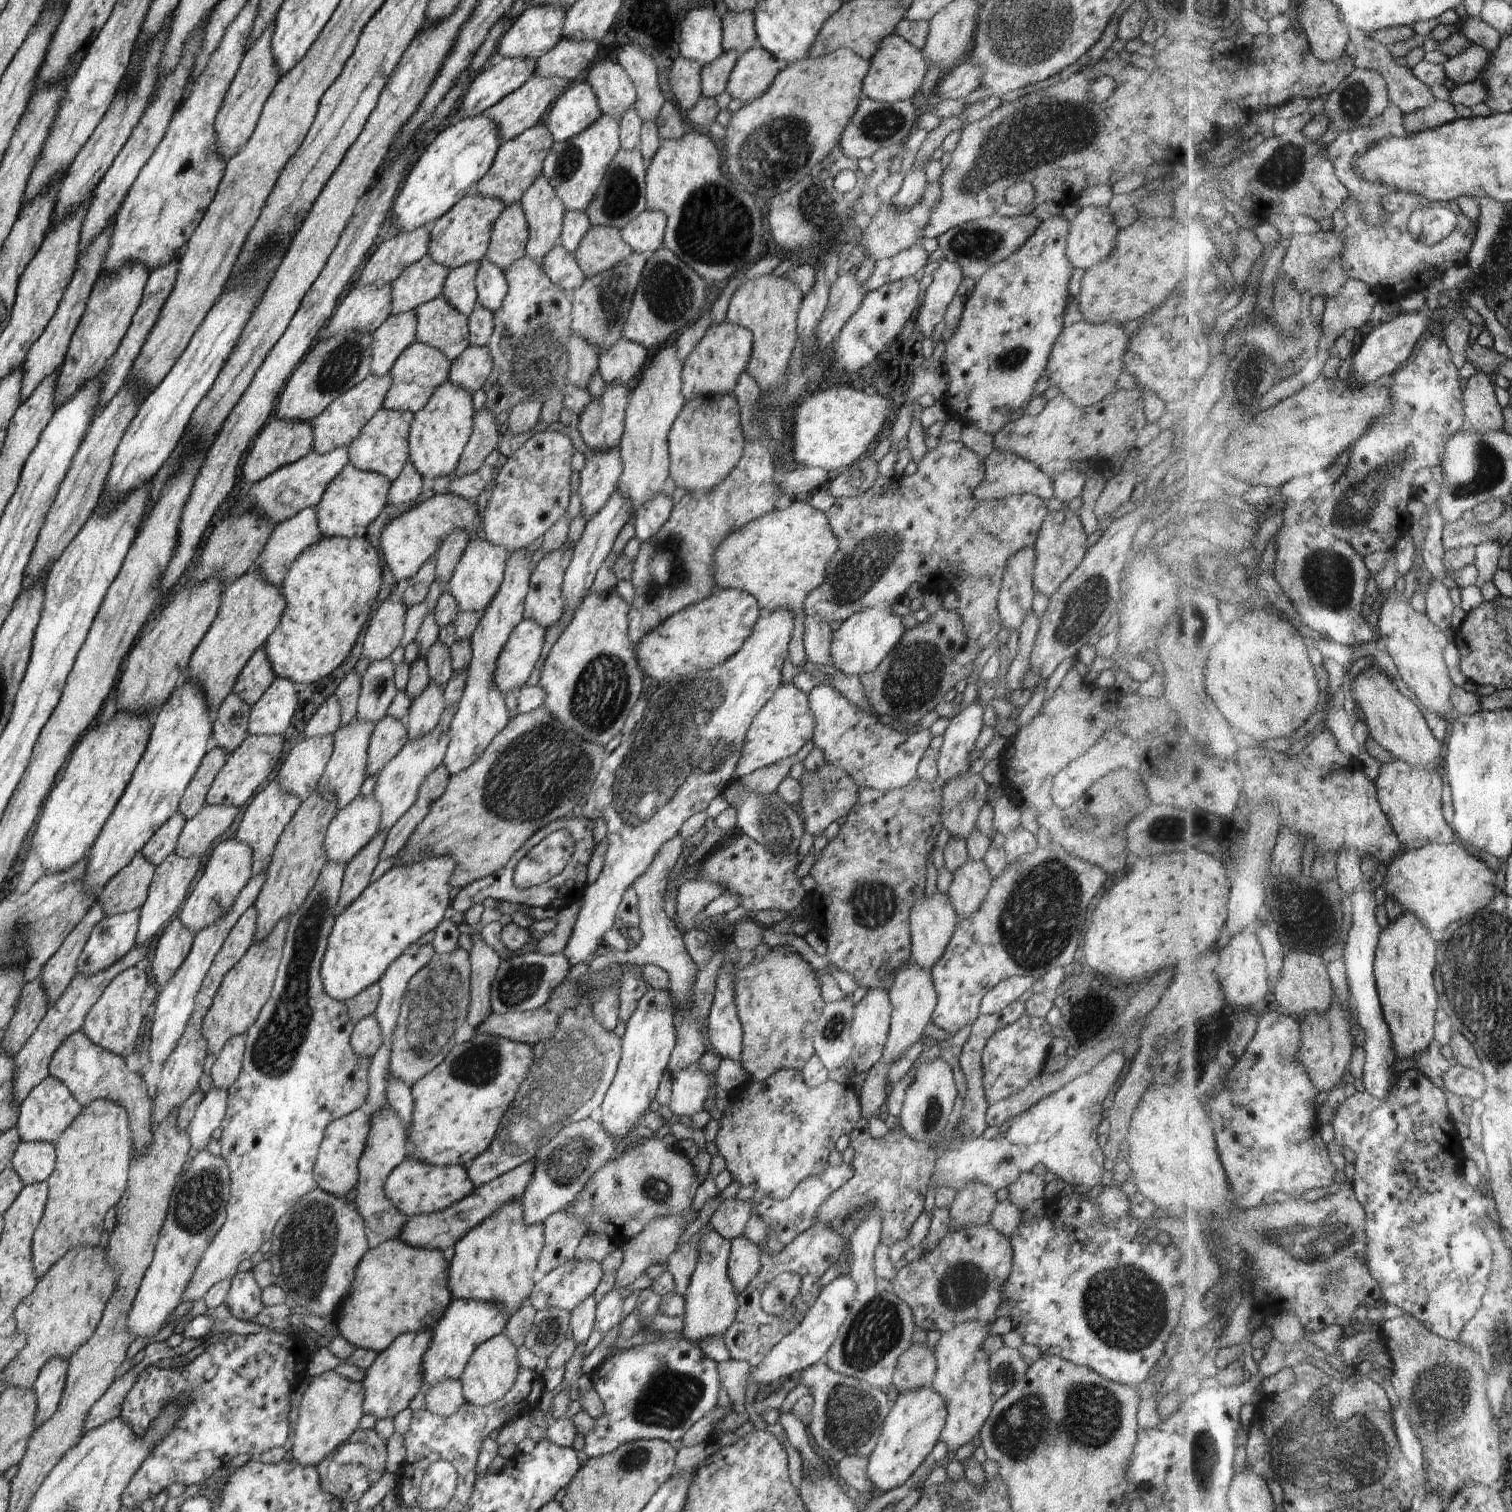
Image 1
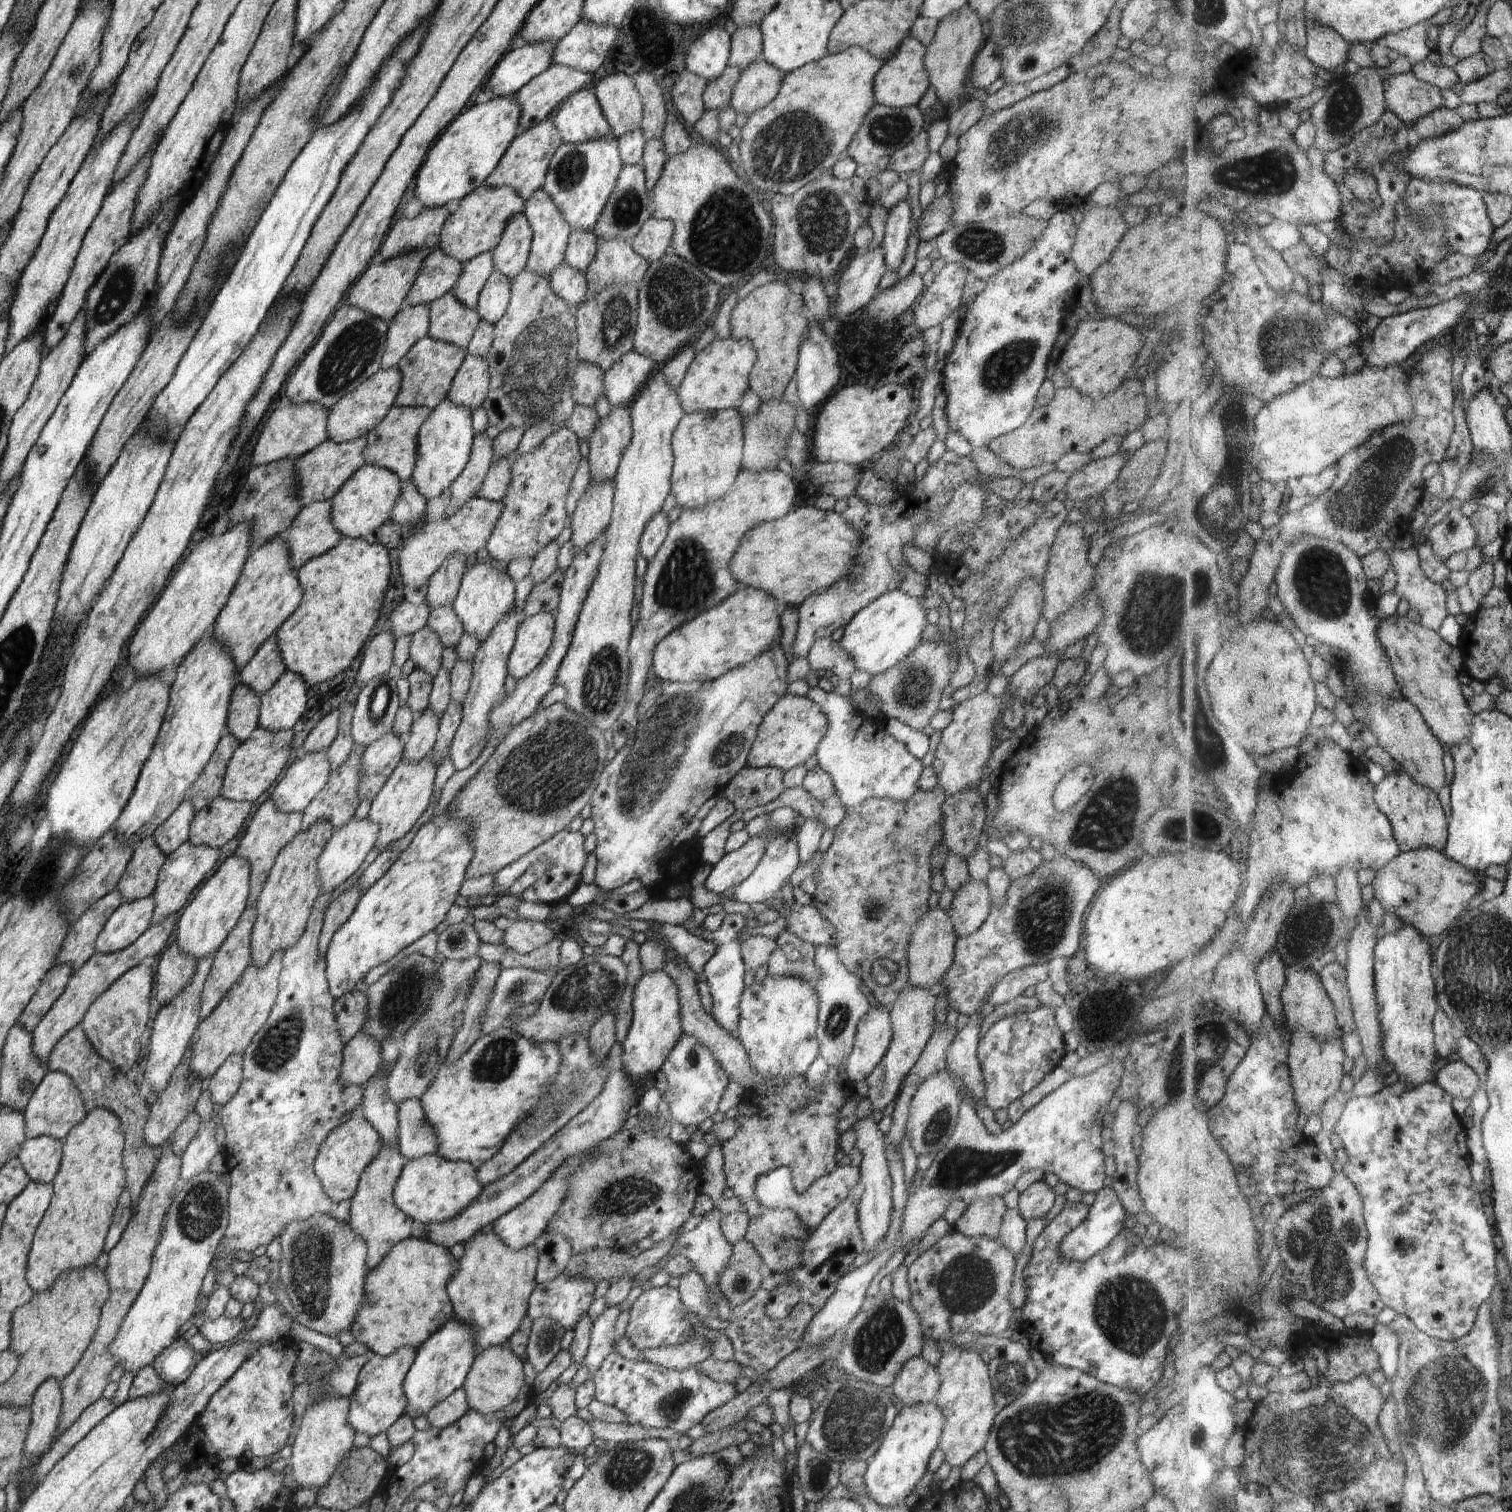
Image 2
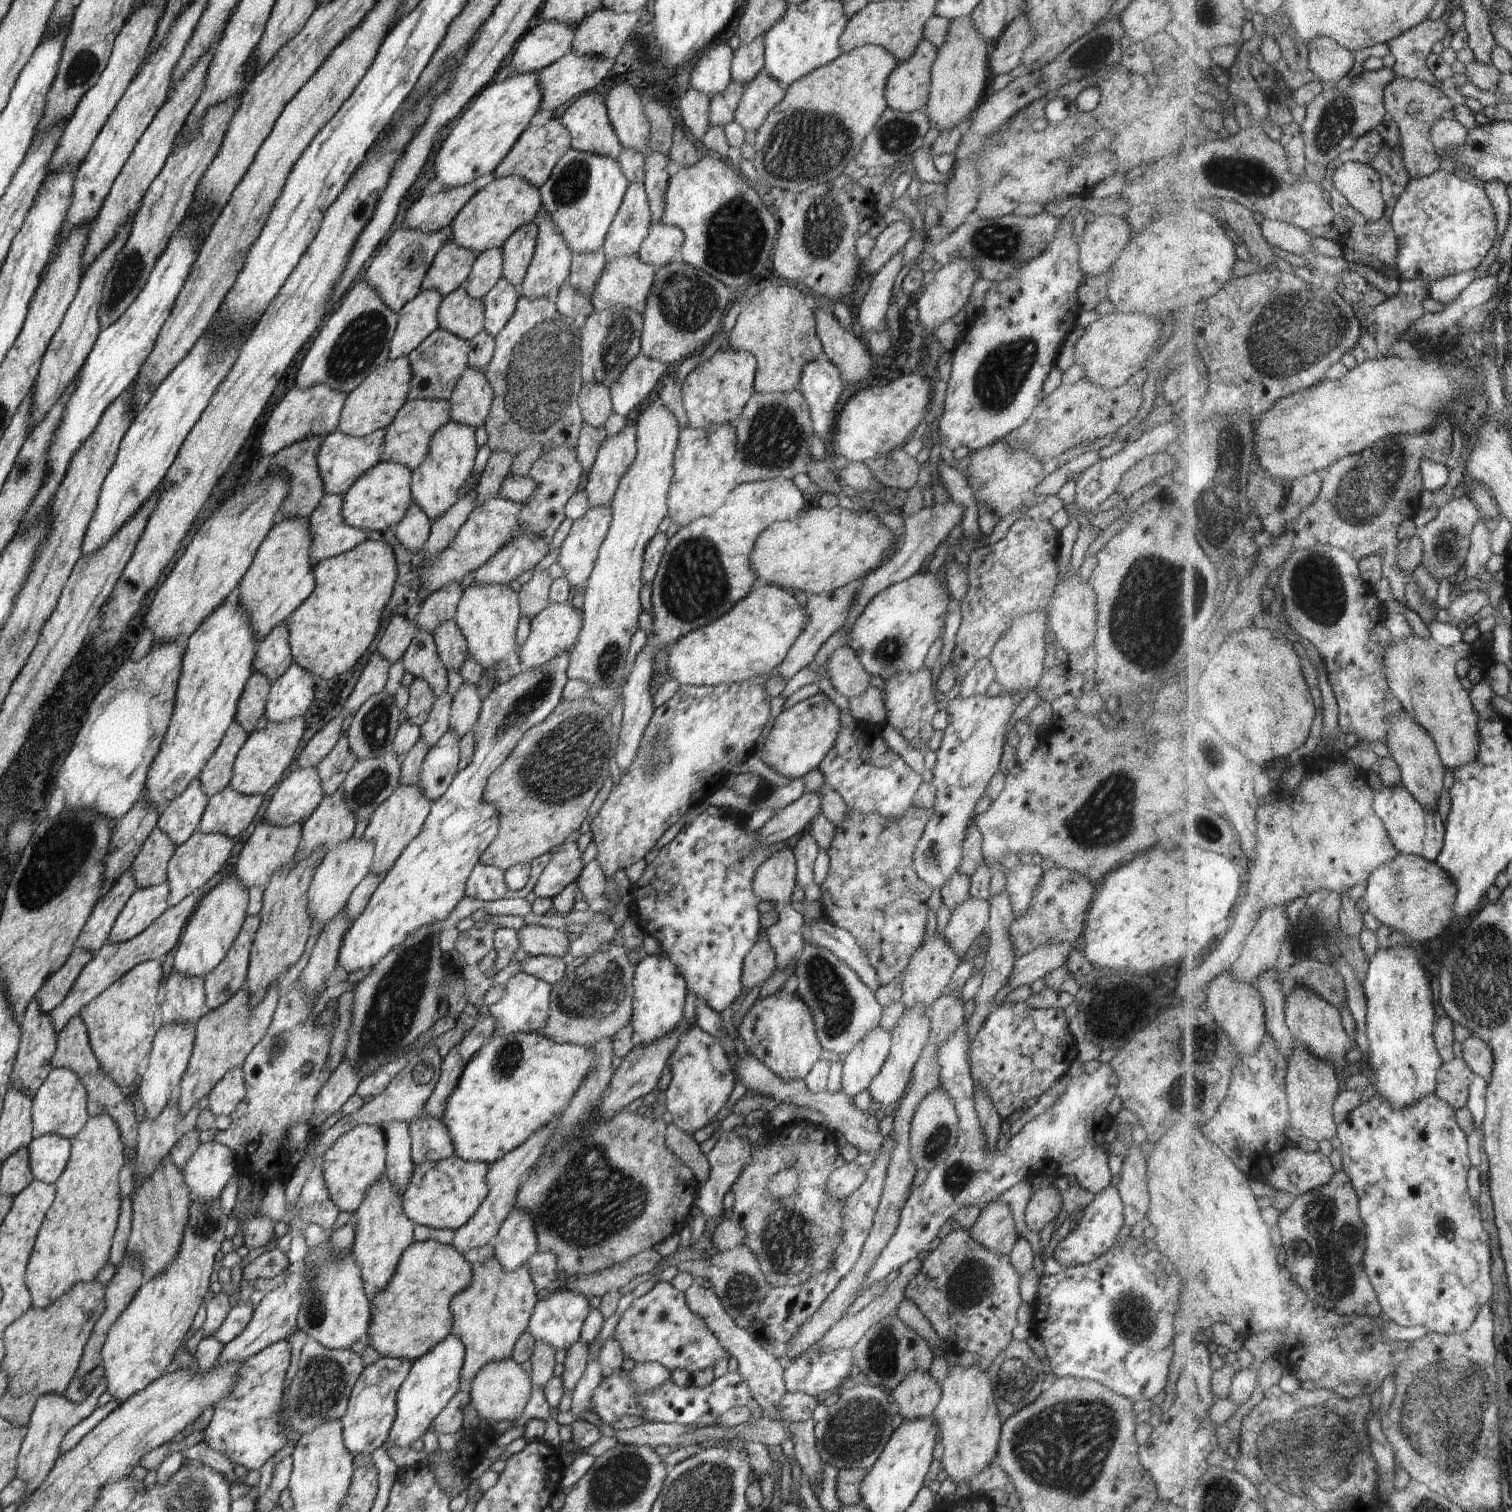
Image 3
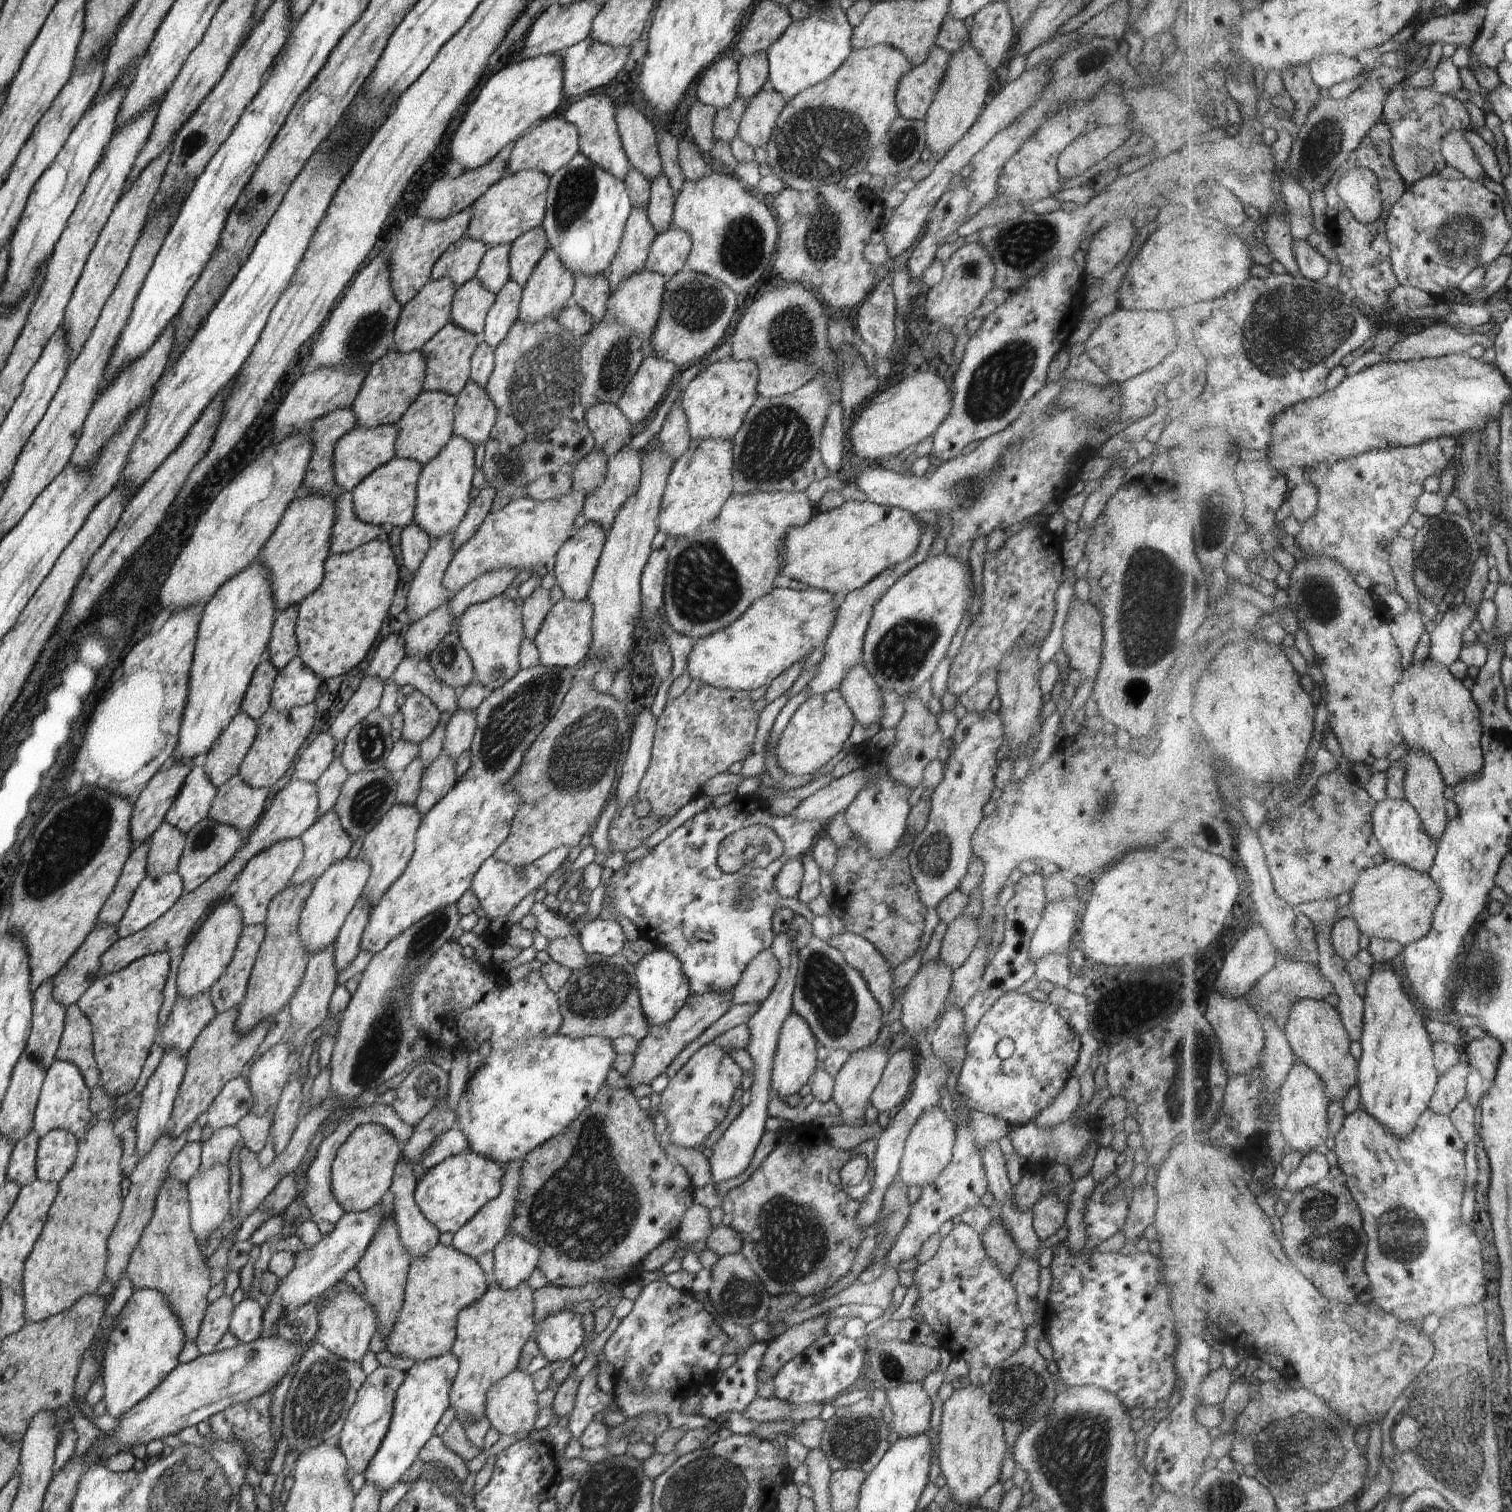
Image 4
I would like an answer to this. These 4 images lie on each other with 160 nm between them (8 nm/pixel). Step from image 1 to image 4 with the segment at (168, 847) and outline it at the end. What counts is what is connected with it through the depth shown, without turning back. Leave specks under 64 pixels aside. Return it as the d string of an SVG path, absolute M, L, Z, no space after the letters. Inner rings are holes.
M196 762L168 809L165 821L188 834L198 822L208 817L216 793L217 788L210 782L202 764Z

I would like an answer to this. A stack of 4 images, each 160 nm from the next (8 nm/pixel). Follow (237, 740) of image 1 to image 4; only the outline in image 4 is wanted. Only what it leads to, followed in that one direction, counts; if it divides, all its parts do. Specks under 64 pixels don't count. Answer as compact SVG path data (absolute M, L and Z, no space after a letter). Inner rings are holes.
M268 660L259 663L253 672L248 690L241 702L241 710L257 721L271 706L271 692L279 670Z

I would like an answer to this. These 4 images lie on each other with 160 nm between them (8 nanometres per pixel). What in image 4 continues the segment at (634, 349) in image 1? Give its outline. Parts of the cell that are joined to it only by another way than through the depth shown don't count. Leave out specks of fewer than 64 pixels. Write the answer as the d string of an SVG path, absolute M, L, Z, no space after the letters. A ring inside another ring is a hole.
M646 355L616 404L632 426L644 420L663 401L668 384L674 382L676 368L672 361Z

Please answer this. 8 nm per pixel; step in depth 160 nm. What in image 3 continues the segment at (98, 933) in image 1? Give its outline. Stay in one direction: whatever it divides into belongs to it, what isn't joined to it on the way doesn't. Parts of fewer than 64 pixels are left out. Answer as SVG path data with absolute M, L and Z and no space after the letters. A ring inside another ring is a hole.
M166 883L147 889L136 889L116 917L108 943L123 943L142 934L169 907Z

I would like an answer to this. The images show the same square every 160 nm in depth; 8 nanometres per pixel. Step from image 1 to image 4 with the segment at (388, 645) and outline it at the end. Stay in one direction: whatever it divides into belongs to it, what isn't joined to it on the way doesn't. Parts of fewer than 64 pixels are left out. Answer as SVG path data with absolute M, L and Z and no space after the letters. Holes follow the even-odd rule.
M365 675L356 692L330 725L329 733L335 738L335 742L344 740L360 719L370 714L372 709L378 709L382 695L383 682L379 678Z

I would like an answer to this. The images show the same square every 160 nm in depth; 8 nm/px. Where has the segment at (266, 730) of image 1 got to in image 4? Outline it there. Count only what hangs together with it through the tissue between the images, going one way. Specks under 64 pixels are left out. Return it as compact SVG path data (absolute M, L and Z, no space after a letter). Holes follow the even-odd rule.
M294 657L279 673L274 681L270 704L276 712L285 712L294 707L312 703L323 681L311 668Z

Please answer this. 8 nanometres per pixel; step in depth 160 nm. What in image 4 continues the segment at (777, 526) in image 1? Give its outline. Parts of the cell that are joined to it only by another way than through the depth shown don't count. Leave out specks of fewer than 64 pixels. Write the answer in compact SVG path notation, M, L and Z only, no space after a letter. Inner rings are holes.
M848 500L834 510L814 515L804 526L786 529L779 574L790 576L812 589L832 593L839 605L849 592L861 589L870 579L876 578L878 573L889 566L900 564L916 552L921 535L918 521L920 520L915 515L904 509L879 505L868 500Z

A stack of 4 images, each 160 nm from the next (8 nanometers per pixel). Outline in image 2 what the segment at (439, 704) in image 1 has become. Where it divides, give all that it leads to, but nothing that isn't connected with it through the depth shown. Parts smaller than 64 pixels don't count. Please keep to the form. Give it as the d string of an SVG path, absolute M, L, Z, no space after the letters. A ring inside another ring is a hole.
M429 708L424 710L414 720L408 738L403 740L403 760L416 764L428 756L436 743L438 732L438 716Z

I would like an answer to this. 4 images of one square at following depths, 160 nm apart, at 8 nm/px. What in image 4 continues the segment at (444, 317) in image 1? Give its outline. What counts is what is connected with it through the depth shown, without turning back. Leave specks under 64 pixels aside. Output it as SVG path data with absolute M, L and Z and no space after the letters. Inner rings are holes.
M474 277L456 289L449 314L450 322L481 337L486 315L494 301L495 294L486 290Z

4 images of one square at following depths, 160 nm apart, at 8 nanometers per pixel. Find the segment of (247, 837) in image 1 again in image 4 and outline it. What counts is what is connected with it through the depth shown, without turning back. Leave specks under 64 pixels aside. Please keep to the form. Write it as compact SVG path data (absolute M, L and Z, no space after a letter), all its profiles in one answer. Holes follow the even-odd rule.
M300 837L275 842L261 853L255 854L239 872L232 902L240 909L243 926L264 924L268 905L278 891L284 890L290 884L292 875L303 857L303 844Z

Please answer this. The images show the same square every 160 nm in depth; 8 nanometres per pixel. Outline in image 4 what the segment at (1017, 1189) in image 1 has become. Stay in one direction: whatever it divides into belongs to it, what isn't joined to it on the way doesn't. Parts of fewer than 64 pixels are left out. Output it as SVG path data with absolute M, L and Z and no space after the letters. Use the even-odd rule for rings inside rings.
M1054 1192L1043 1194L1031 1208L1033 1227L1041 1242L1050 1238L1065 1223L1067 1205Z

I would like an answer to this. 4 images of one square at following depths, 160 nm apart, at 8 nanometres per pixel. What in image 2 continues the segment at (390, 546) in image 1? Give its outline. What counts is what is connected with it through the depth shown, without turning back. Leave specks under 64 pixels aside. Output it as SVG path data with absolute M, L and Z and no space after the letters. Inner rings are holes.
M474 496L462 508L458 508L456 514L448 518L441 517L438 520L426 520L422 526L413 528L412 536L404 540L402 550L398 552L400 562L398 570L405 586L420 590L428 584L432 574L438 571L448 556L462 554L468 558L471 554L476 554L480 548L486 547L502 510L504 510L504 504L501 501Z

